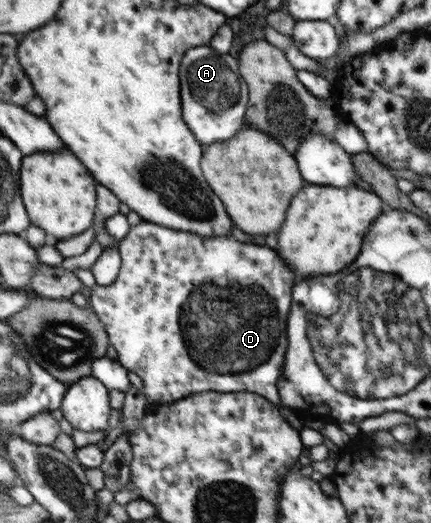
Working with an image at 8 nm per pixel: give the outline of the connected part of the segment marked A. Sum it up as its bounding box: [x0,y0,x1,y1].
[179,45,249,146]

